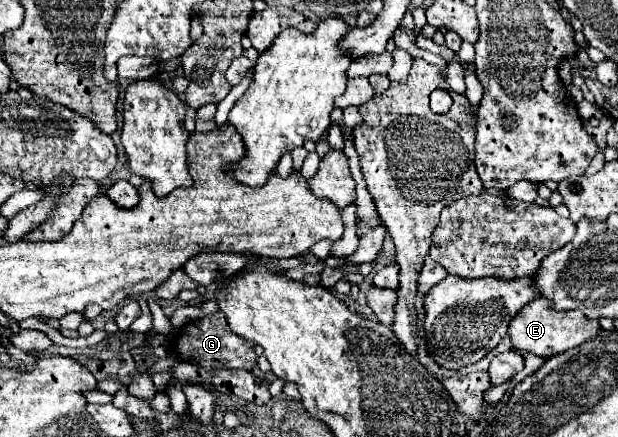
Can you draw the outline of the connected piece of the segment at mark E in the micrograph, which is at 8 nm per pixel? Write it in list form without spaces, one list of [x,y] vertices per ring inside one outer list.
[[[533,300],[517,312],[517,316],[509,324],[509,336],[515,348],[521,352],[533,352],[537,356],[549,358],[555,354],[561,354],[569,348],[575,348],[577,344],[583,344],[585,340],[597,336],[599,322],[587,318],[583,312],[577,310],[565,310],[565,312],[553,312],[551,308],[545,308],[545,300]]]

